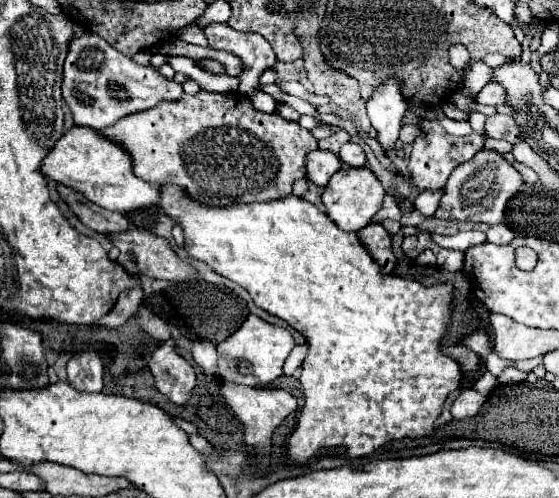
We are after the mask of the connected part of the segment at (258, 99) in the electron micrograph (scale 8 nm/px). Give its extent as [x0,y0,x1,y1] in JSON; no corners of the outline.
[247,92,277,112]

